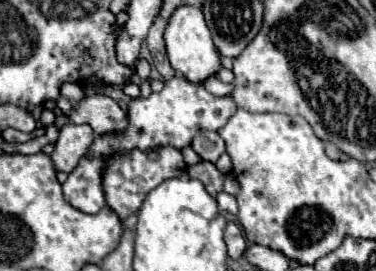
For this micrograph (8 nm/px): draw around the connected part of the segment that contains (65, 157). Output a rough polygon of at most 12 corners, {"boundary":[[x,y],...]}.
{"boundary":[[64,125],[52,153],[56,171],[72,173],[92,145],[90,125]]}

